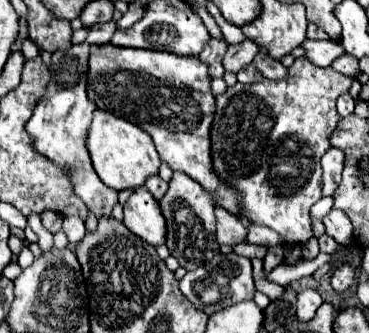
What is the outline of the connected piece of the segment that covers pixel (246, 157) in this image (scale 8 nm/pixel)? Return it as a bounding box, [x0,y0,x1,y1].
[212,57,353,243]

